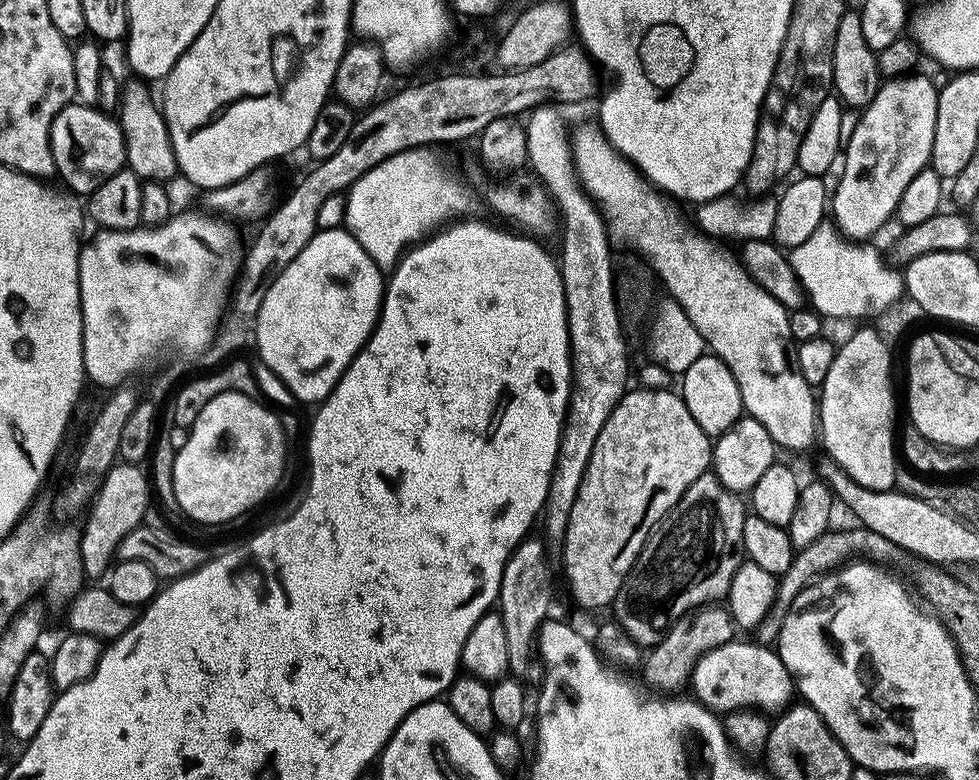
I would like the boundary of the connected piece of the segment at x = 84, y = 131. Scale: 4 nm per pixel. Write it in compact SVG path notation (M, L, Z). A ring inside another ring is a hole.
M73 102L65 106L54 118L50 130L50 150L56 163L55 175L61 176L73 193L90 194L106 182L106 178L113 176L115 172L121 171L125 167L126 157L124 155L124 135L119 123L109 113L99 107L88 107L79 102Z

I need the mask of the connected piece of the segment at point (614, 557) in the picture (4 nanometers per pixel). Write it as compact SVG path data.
M643 386L637 388L637 392L632 392L633 390L625 391L624 397L614 406L610 418L606 418L606 426L602 426L602 430L598 434L598 442L594 442L594 450L590 450L590 462L586 466L586 474L582 478L582 486L578 486L578 498L574 498L574 506L570 510L570 522L562 541L564 566L572 590L578 596L578 600L581 603L579 605L586 610L604 608L607 604L609 607L615 601L625 578L628 577L632 567L636 564L638 554L644 549L644 543L656 531L657 524L671 512L673 506L682 498L682 494L686 494L688 487L703 472L709 471L712 462L713 441L704 433L702 426L698 426L698 422L694 422L694 414L690 414L690 410L686 410L686 402L683 396L675 391L662 388L645 388Z

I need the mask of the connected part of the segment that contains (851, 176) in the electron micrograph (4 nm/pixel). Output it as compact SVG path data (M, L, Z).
M908 74L885 81L877 89L874 99L861 111L860 120L847 137L844 148L846 168L838 178L837 188L833 189L830 212L834 214L832 218L838 230L849 239L866 240L862 238L876 233L888 220L891 221L906 186L931 161L939 89L930 79L916 75Z

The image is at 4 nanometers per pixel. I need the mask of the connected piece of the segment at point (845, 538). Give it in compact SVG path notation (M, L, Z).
M866 527L851 528L850 531L834 531L829 529L816 538L810 546L801 549L793 557L790 570L784 572L779 577L775 601L778 603L778 606L781 606L781 611L787 611L797 594L807 587L807 584L810 582L808 574L812 575L812 572L816 574L816 570L826 568L826 566L831 566L832 568L832 564L836 565L836 562L842 560L842 558L852 560L861 557L865 563L875 566L889 566L888 564L905 559L905 556L906 553L896 546L894 542Z

